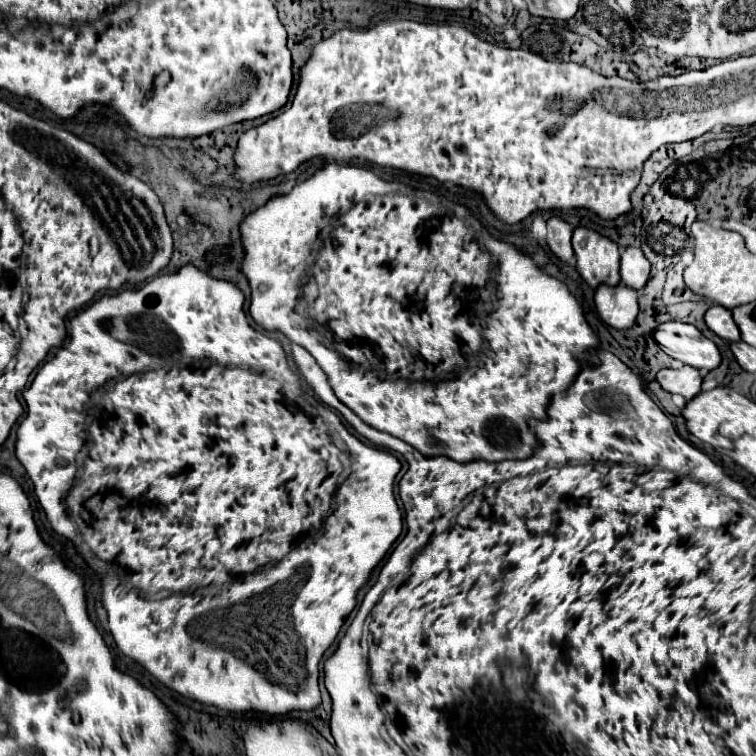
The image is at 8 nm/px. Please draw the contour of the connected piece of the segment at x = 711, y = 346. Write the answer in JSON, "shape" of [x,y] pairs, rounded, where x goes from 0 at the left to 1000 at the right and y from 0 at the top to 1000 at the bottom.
{"shape":[[[877,427],[866,435],[864,446],[885,472],[898,475],[901,480],[919,488],[940,491],[954,480],[954,467],[948,456],[911,427]]]}

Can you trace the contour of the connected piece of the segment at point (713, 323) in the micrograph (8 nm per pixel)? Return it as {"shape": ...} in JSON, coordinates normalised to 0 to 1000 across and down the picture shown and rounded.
{"shape":[[[943,403],[935,414],[933,414],[933,427],[935,433],[948,440],[954,448],[959,451],[978,451],[978,435],[967,419],[967,411],[954,406],[954,403]]]}

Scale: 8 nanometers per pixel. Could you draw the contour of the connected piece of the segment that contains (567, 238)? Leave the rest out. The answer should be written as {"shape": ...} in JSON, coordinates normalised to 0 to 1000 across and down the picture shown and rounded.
{"shape":[[[729,287],[724,292],[724,324],[729,329],[729,335],[747,345],[747,348],[755,348],[758,351],[758,329],[755,329],[755,300],[742,292],[739,287]]]}

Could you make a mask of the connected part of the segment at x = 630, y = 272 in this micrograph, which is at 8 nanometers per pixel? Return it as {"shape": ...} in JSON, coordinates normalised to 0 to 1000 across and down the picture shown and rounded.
{"shape":[[[829,327],[821,332],[821,374],[832,377],[832,382],[848,385],[858,369],[858,345],[848,335],[848,329]]]}

